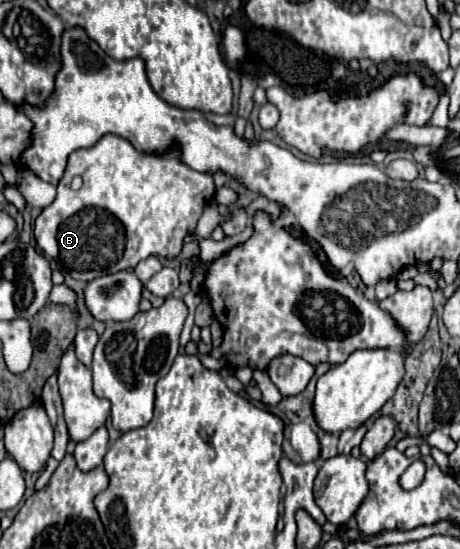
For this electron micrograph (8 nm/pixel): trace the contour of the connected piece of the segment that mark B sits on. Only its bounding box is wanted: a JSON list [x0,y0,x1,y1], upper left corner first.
[35,133,213,281]

